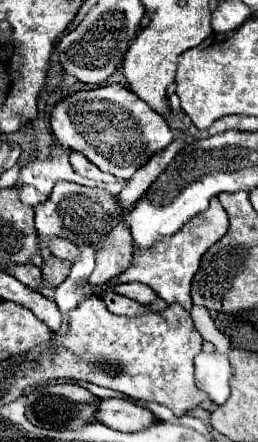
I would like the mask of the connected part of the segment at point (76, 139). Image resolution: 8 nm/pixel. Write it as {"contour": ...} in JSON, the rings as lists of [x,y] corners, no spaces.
{"contour":[[[107,85],[69,95],[53,109],[51,129],[63,147],[83,153],[101,171],[125,181],[173,141],[167,121],[123,85]]]}

